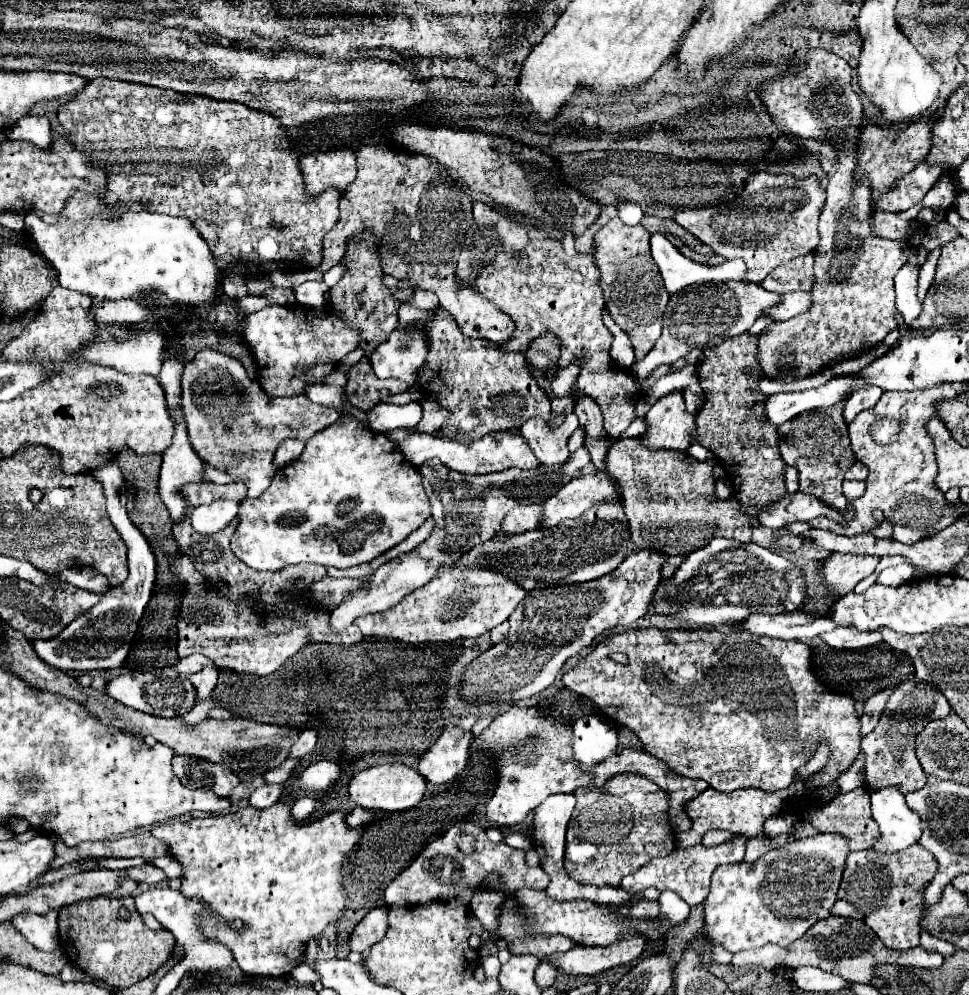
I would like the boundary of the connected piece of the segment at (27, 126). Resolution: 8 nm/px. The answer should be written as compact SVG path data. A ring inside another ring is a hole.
M25 116L21 122L13 124L9 129L6 131L9 140L33 142L43 150L49 150L53 144L51 126L45 116Z

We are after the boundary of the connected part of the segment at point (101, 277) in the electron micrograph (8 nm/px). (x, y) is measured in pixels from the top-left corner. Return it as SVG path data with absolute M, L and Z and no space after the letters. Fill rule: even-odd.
M75 192L69 196L69 204L61 210L59 218L53 224L45 224L39 216L25 218L25 230L31 232L37 250L55 266L59 274L59 282L65 288L85 292L89 296L97 296L101 300L121 300L139 296L143 292L167 292L169 300L181 300L181 284L183 284L183 300L195 304L199 312L217 328L227 332L243 332L245 314L239 306L219 292L221 272L217 272L217 264L213 264L213 256L209 246L199 236L195 226L185 218L173 218L165 214L149 214L149 212L117 212L111 204L111 194L97 196Z

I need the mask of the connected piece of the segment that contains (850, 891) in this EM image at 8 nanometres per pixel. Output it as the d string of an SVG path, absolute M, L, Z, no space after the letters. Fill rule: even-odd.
M913 844L907 850L901 850L891 856L881 856L871 850L851 852L845 860L845 872L841 880L841 888L837 892L837 900L831 908L831 914L837 916L851 916L863 920L879 940L891 950L909 950L919 946L919 916L921 916L921 892L931 882L933 874L937 872L937 860L919 844Z

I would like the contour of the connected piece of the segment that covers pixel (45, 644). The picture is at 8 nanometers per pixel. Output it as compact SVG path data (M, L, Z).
M115 460L109 464L103 464L101 468L95 468L91 472L91 476L97 482L101 482L105 498L107 498L109 518L111 518L113 526L117 528L117 532L121 534L123 542L127 544L129 576L121 586L109 588L103 594L103 598L99 600L97 608L91 608L89 612L81 614L57 638L33 642L33 648L41 656L41 660L45 660L49 666L59 668L59 670L85 670L87 672L87 670L101 670L101 668L111 670L111 668L123 666L129 656L131 642L137 636L139 620L151 600L153 586L155 586L155 572L157 572L155 554L153 554L147 538L143 536L143 532L127 516L127 508L125 508L127 506L127 488L125 488L125 478L123 478L119 464Z

